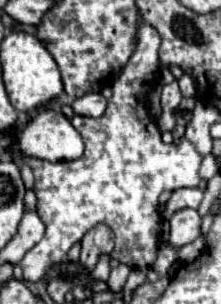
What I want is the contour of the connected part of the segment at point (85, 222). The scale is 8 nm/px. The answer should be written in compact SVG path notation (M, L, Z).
M141 21L137 49L113 83L113 97L107 101L105 113L99 119L81 115L71 119L85 143L79 159L49 163L25 157L35 178L37 213L45 225L43 239L19 263L25 281L43 279L49 267L61 263L67 251L97 223L109 225L115 233L113 259L133 269L155 263L161 225L159 195L179 187L197 187L201 181L197 173L201 155L197 155L195 147L189 141L181 141L179 145L163 143L157 122L147 111L145 97L159 75L159 45L161 37L157 29Z

